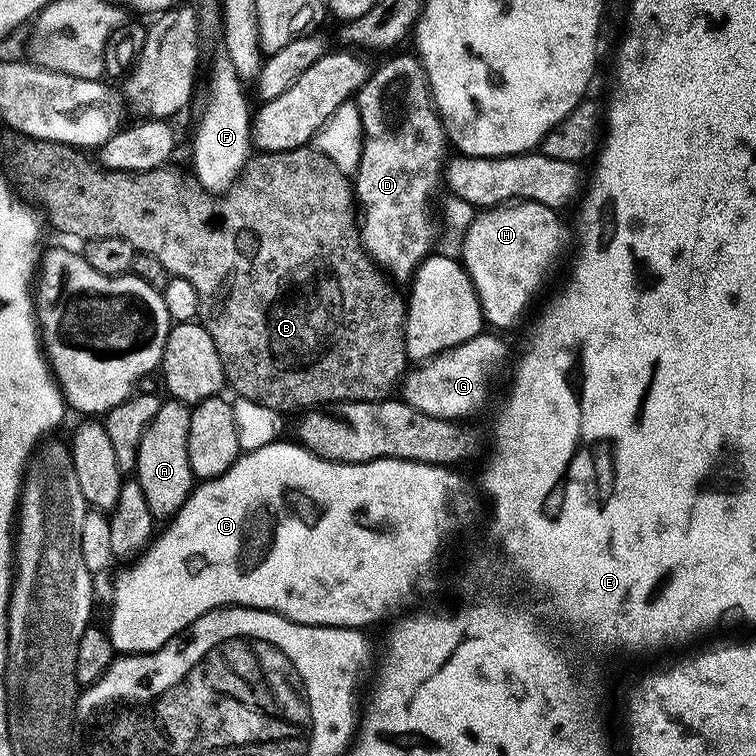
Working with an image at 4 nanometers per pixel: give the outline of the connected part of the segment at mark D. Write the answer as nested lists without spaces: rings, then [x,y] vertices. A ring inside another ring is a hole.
[[[415,55],[395,56],[388,58],[393,60],[386,61],[381,68],[379,65],[358,93],[364,127],[364,153],[360,169],[354,173],[354,196],[362,213],[362,227],[358,235],[364,251],[393,281],[408,282],[419,270],[420,263],[434,252],[432,243],[436,240],[438,228],[432,225],[432,199],[444,184],[444,170],[450,159],[450,141],[444,121],[436,111],[436,101],[432,99],[432,87],[423,64]]]

